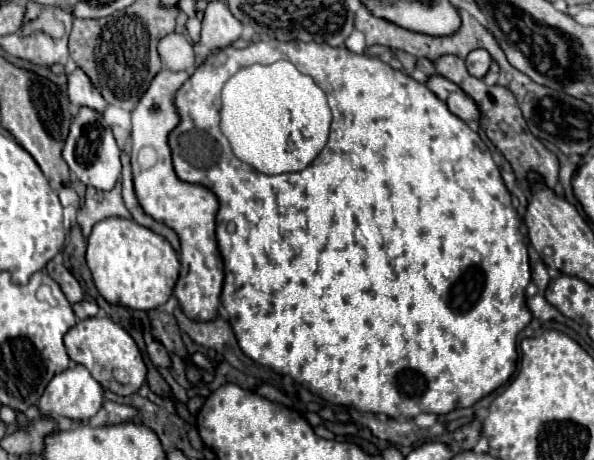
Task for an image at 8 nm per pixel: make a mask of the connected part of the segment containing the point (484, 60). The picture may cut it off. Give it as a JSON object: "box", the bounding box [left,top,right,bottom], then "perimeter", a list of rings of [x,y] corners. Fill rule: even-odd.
{"box":[466,49,492,79],"perimeter":[[[476,49],[476,51],[468,53],[468,57],[466,57],[468,73],[478,77],[478,79],[482,79],[486,75],[490,63],[492,63],[492,57],[490,57],[490,53],[486,49]]]}

